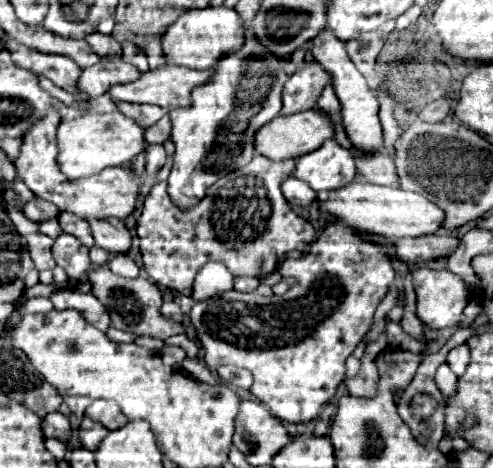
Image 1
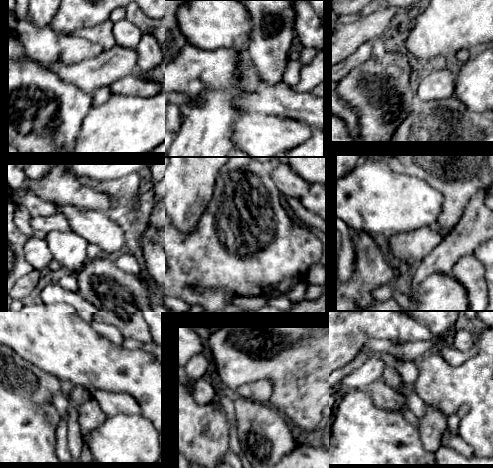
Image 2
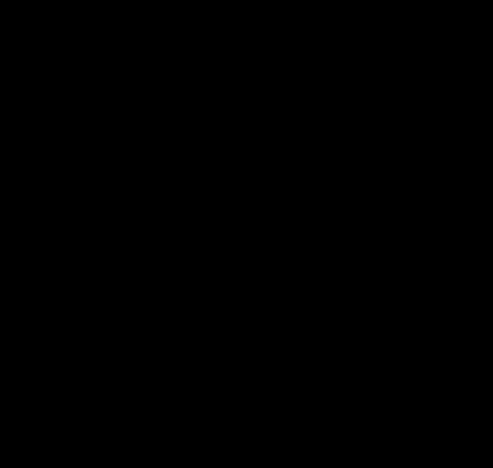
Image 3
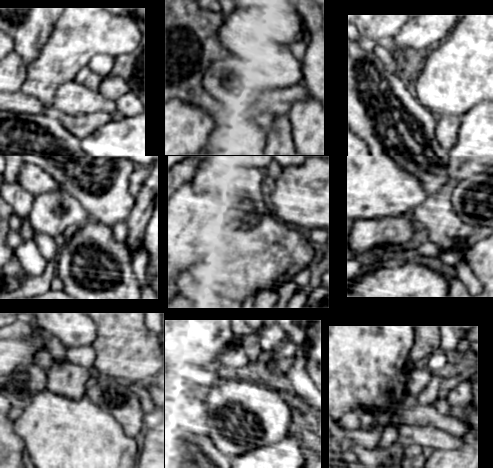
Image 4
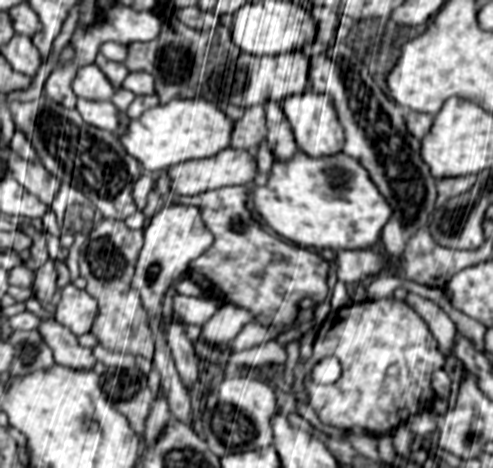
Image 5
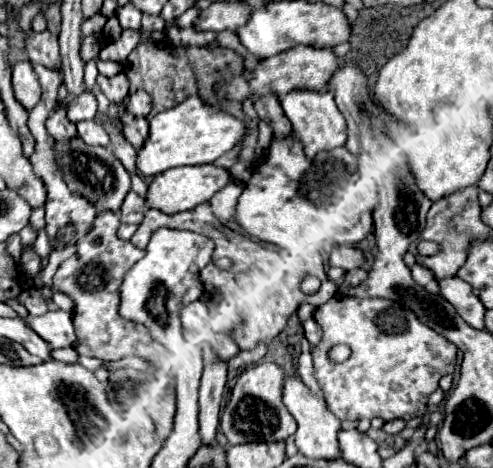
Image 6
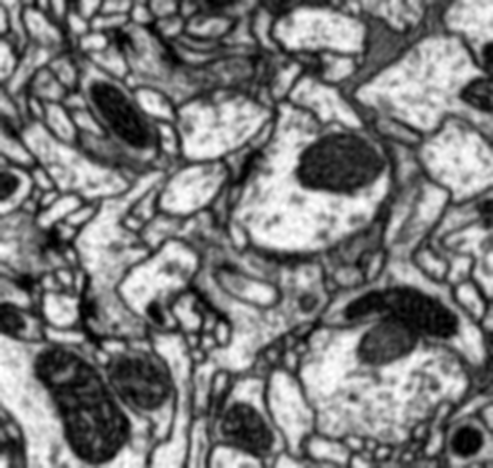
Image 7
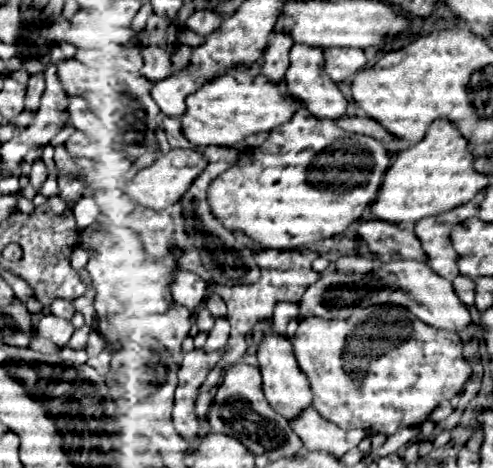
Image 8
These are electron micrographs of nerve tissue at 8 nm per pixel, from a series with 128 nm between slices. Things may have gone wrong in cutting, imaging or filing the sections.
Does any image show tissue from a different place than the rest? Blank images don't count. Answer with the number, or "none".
none

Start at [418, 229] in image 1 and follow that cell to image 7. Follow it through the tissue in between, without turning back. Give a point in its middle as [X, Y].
[302, 181]

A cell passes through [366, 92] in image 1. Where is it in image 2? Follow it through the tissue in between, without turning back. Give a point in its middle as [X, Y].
[313, 36]

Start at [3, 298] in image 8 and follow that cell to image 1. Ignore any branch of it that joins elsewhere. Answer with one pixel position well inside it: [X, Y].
[90, 433]

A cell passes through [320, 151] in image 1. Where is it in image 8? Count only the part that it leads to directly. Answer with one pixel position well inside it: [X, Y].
[306, 81]

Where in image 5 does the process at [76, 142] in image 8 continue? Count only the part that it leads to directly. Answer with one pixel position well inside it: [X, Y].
[105, 115]

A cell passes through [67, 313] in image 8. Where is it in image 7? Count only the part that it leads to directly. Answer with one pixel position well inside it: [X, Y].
[49, 281]

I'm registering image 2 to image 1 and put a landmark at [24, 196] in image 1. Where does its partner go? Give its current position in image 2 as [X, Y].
[27, 207]

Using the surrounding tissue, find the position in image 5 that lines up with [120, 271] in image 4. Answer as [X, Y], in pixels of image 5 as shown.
[127, 263]

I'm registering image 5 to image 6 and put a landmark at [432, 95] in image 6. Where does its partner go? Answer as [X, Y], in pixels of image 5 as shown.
[436, 102]

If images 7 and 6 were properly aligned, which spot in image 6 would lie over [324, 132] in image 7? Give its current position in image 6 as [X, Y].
[317, 152]

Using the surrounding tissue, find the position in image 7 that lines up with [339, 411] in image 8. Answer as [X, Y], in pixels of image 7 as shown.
[333, 418]

